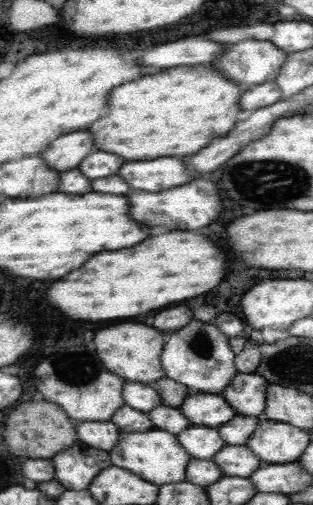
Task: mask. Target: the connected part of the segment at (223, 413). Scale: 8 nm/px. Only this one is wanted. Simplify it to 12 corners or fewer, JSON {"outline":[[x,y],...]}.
{"outline":[[191,391],[180,408],[191,425],[219,428],[238,411],[223,394]]}

